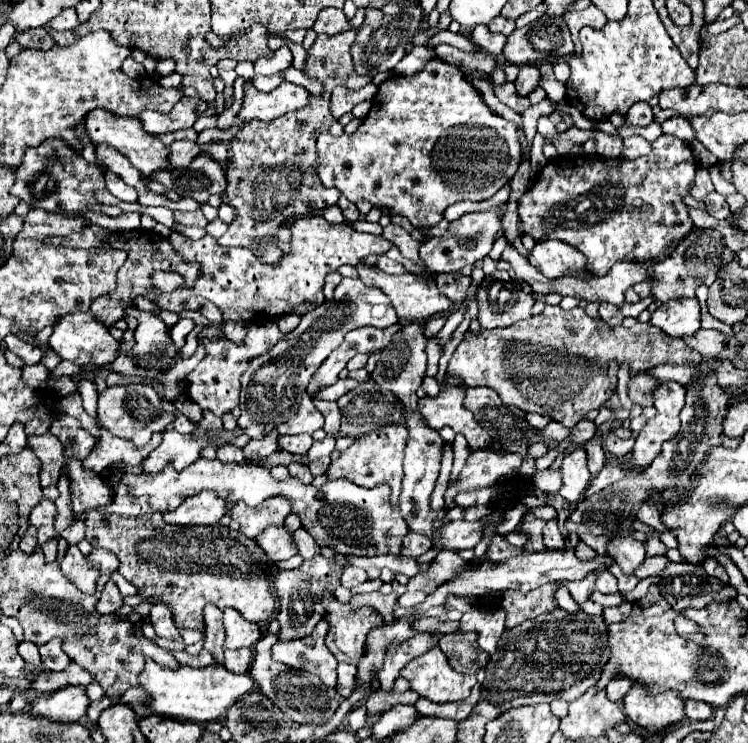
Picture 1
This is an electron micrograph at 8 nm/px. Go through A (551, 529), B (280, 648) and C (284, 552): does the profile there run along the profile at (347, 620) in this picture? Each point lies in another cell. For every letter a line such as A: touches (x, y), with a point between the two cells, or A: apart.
A: apart
B: touches (326, 642)
C: apart

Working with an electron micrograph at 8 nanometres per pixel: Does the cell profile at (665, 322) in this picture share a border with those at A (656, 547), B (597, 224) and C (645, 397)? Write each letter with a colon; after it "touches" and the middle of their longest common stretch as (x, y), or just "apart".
A: apart
B: apart
C: apart

